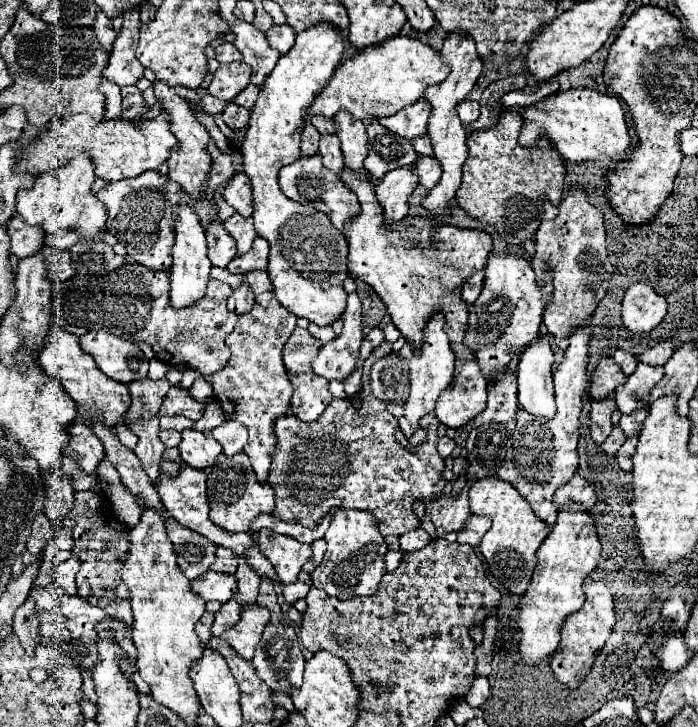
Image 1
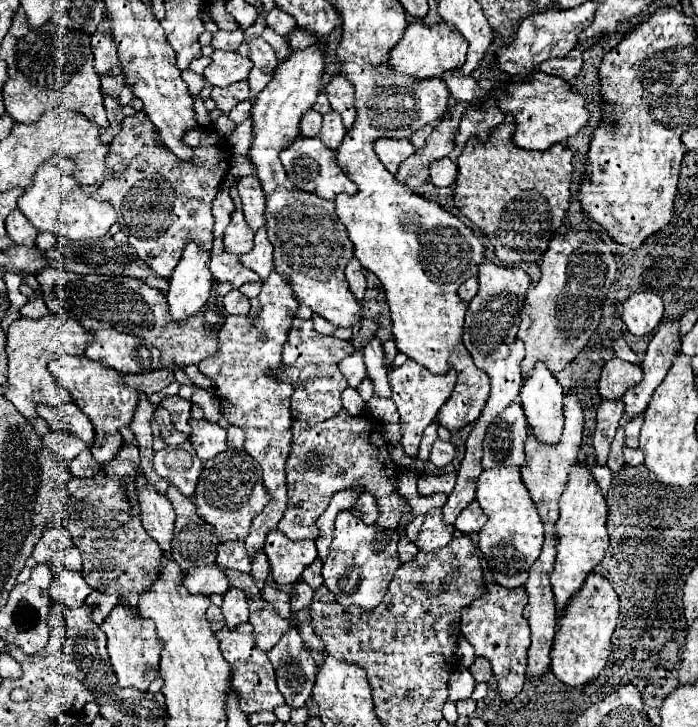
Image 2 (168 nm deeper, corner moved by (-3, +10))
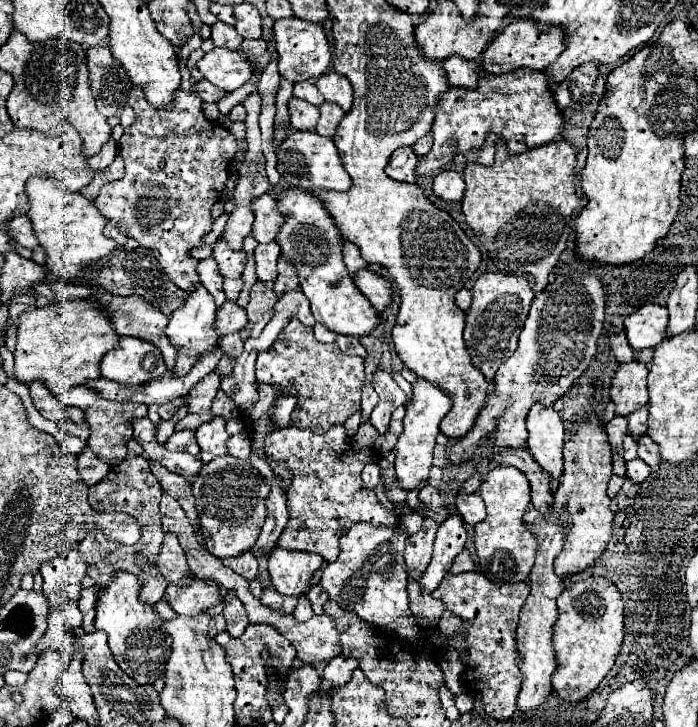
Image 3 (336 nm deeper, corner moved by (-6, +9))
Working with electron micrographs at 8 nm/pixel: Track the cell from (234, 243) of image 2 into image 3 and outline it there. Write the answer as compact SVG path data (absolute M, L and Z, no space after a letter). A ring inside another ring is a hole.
M219 237L215 243L217 247L213 249L213 257L219 263L219 273L223 277L241 277L247 263L247 253L243 249L231 249L223 237Z

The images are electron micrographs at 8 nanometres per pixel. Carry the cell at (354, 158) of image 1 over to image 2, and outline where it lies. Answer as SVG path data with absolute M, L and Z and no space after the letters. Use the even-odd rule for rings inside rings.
M334 76L330 78L330 82L324 88L330 106L342 114L344 126L350 128L354 124L356 118L356 110L354 110L354 88L352 84L344 78L344 76Z

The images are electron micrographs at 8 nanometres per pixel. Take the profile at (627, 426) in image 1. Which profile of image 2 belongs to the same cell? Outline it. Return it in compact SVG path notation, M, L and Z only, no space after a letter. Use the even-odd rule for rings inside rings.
M642 414L632 418L626 426L626 446L628 448L638 448L638 432L640 432L640 426L642 426Z

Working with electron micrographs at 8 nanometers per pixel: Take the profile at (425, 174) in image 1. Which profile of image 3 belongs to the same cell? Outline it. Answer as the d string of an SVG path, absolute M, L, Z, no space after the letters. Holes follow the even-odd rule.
M447 169L435 177L433 191L437 197L441 197L445 201L461 201L463 193L465 193L465 181L459 171Z

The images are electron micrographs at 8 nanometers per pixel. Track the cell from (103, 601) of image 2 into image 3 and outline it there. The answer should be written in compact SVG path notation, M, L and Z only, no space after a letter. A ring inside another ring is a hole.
M97 585L95 587L89 587L89 589L83 589L81 591L81 597L77 601L77 605L79 605L81 613L83 613L83 623L87 627L93 627L93 629L95 629L93 621L95 621L95 605L97 605L99 593L101 593L101 587L97 587Z

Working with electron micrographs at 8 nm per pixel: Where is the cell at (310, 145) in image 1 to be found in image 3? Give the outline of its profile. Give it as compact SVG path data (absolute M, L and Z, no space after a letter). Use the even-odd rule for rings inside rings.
M291 97L289 119L291 119L293 129L297 129L297 131L315 131L315 125L319 121L319 109L303 99Z

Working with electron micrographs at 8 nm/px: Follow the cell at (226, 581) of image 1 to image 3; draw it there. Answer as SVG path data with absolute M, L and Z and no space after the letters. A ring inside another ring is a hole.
M191 577L187 585L167 585L167 599L175 613L181 615L197 615L201 609L209 609L223 601L221 587L215 581L203 581Z

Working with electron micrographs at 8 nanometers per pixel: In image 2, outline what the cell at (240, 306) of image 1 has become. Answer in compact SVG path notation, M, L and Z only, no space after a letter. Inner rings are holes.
M230 290L224 298L224 312L226 314L236 314L236 316L246 316L250 310L250 300L242 296L238 290Z

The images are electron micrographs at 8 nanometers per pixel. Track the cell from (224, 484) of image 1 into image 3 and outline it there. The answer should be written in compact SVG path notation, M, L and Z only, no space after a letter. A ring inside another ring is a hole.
M233 455L217 457L205 463L193 483L193 497L199 511L199 525L209 553L215 557L233 557L235 553L249 551L267 517L265 499L271 491L267 479L249 463Z

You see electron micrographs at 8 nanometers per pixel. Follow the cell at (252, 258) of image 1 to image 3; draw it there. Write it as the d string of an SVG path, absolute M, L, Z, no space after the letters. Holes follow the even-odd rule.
M275 241L255 247L257 277L261 281L273 281L277 277L277 259L279 259L279 255L281 255L281 247Z

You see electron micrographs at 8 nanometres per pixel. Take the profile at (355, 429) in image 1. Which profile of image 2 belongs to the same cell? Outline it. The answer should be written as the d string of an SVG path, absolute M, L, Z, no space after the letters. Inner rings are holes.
M346 410L328 422L316 424L314 428L304 422L294 422L294 444L286 462L288 508L278 522L278 530L282 534L286 534L290 540L316 540L320 536L316 520L328 508L330 498L336 492L350 488L354 482L364 484L364 488L372 492L372 496L382 506L376 524L386 530L398 528L398 522L410 510L410 506L402 496L396 494L400 468L392 464L386 440L372 426L374 422L366 416L352 418Z

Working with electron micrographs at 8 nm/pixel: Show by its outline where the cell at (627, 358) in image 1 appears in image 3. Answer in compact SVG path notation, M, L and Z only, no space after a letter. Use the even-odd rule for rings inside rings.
M623 331L617 333L615 337L611 337L611 351L613 351L613 355L617 357L619 363L631 363L631 361L635 361L633 349L631 349L631 345L629 345L629 341L627 341L627 337L625 337Z

